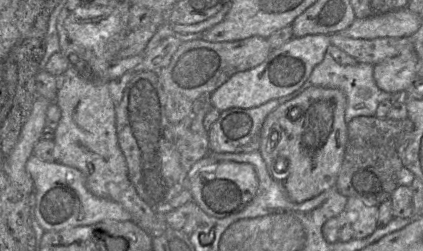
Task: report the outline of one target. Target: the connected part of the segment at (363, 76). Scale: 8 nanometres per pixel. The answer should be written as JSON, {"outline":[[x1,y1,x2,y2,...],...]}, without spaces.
{"outline":[[326,53,324,59,313,69,307,81,296,91,278,98,278,101,281,104,287,102,312,86,328,87,341,90,346,95,346,122,358,116,375,116,379,104,384,100,390,100,391,94,377,86,373,76,373,69,374,65,362,62,355,65,340,65,330,54]]}

